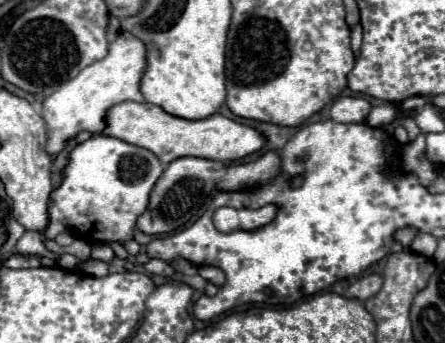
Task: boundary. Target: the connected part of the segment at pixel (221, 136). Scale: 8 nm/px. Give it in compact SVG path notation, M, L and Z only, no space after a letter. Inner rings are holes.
M124 101L108 111L106 121L108 121L108 127L104 131L106 135L116 135L118 139L124 139L126 143L144 147L152 151L162 163L170 163L186 155L226 163L226 161L236 161L246 155L252 155L266 145L266 137L258 129L238 123L234 119L228 119L222 113L214 113L206 119L188 121L188 119L170 115L162 107L152 103Z

